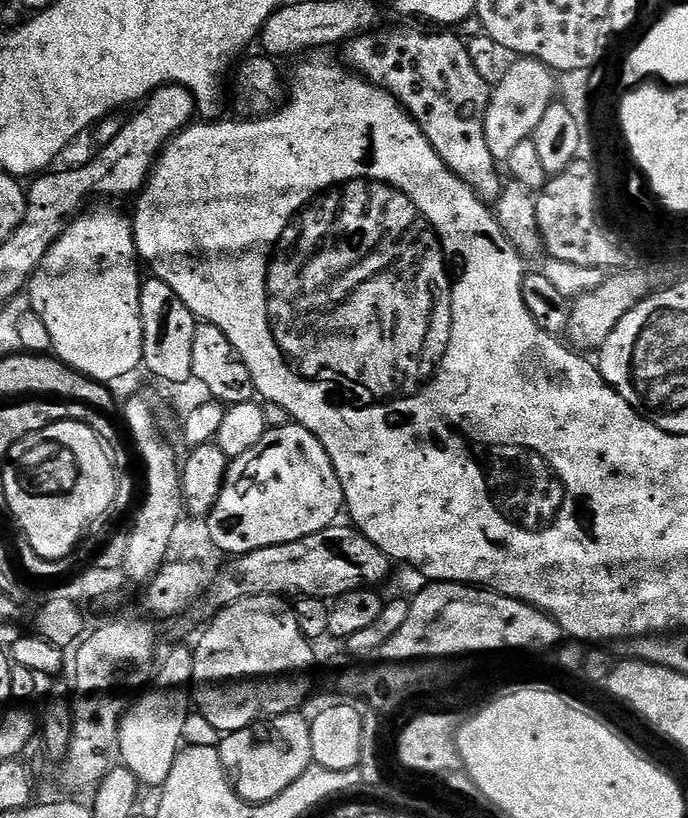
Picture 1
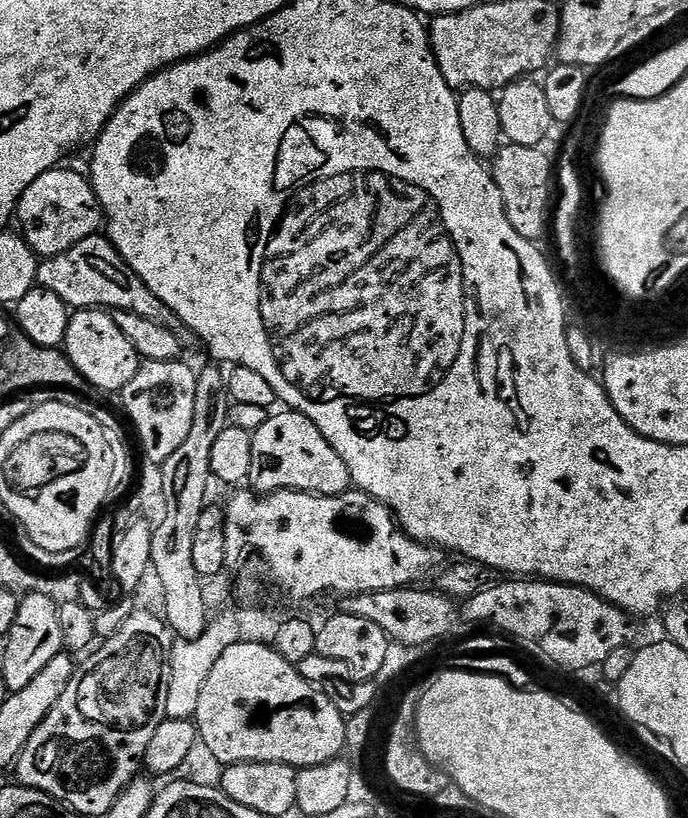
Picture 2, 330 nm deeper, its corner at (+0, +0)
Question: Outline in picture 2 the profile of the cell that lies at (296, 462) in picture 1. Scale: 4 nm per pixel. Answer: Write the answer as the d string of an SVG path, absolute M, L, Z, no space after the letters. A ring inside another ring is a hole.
M280 411L284 412L278 413L277 416L276 413L269 415L266 423L257 432L252 433L252 457L247 483L260 494L295 490L314 492L317 496L337 496L349 491L353 487L350 470L346 466L346 462L342 462L342 458L338 458L334 446L330 446L330 442L326 442L326 438L322 438L322 430L318 430L318 426L314 426L314 422L310 422L310 418L306 418L301 412Z

